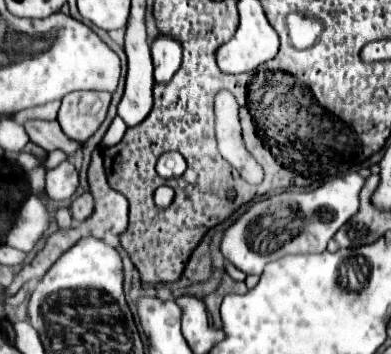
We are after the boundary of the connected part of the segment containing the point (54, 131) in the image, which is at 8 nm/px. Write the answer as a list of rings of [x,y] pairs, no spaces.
[[[27,120],[25,122],[25,132],[29,136],[31,142],[35,142],[37,146],[41,146],[43,150],[51,152],[55,148],[61,148],[65,154],[75,152],[77,148],[81,148],[79,142],[71,142],[59,128],[57,120],[53,122],[45,122],[45,120]]]

